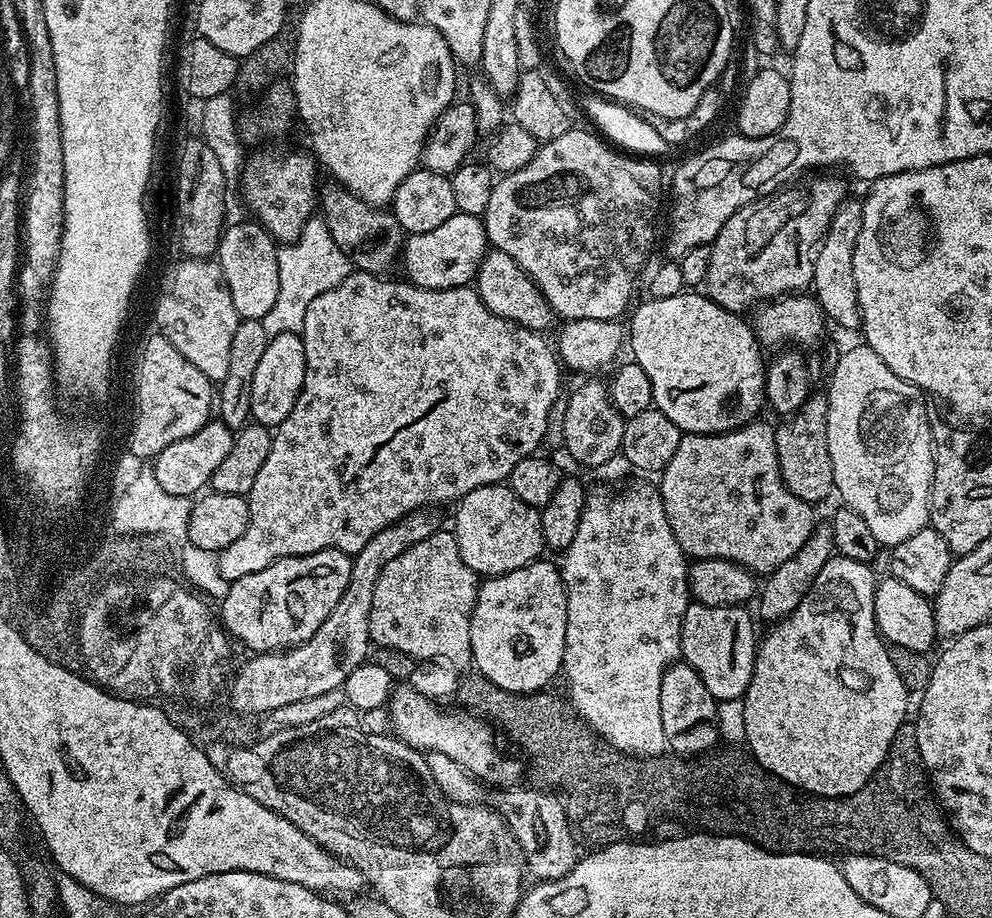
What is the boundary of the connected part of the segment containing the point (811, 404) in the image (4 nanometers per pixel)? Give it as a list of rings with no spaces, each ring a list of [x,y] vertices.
[[[816,390],[794,415],[781,419],[775,425],[776,453],[778,454],[778,466],[782,478],[786,482],[788,492],[792,496],[802,498],[808,504],[819,505],[819,500],[824,500],[828,495],[833,495],[832,463],[830,462],[830,446],[828,445],[828,398],[823,391]]]

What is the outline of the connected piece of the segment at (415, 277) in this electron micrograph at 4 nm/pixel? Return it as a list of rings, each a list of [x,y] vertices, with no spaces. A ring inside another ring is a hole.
[[[457,211],[450,218],[446,218],[442,226],[434,226],[434,230],[425,232],[413,232],[405,239],[402,249],[403,275],[407,283],[416,284],[420,288],[462,288],[475,281],[476,271],[480,269],[482,258],[489,250],[483,219]]]

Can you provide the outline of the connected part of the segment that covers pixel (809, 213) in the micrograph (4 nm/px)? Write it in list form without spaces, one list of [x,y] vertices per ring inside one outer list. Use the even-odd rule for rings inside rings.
[[[836,176],[814,181],[808,192],[797,198],[788,228],[779,228],[771,212],[766,210],[777,204],[777,195],[760,196],[756,204],[739,208],[710,245],[710,270],[703,283],[708,299],[726,310],[744,314],[747,308],[755,309],[761,302],[803,293],[814,278],[813,245],[824,239],[837,208],[845,203],[847,192],[847,186]]]

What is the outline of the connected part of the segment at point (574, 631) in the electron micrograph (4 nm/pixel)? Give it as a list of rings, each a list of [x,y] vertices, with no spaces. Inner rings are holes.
[[[628,484],[617,492],[608,488],[596,488],[587,493],[584,498],[582,518],[578,522],[578,534],[574,534],[574,542],[562,554],[562,575],[566,590],[566,646],[564,647],[564,662],[562,665],[563,679],[568,679],[568,696],[575,715],[599,739],[612,745],[617,753],[630,756],[659,756],[665,751],[666,741],[662,730],[662,676],[664,671],[680,656],[680,631],[682,618],[690,603],[688,590],[689,557],[684,555],[682,546],[678,546],[676,532],[670,530],[670,522],[666,518],[664,503],[660,497],[657,485]]]

